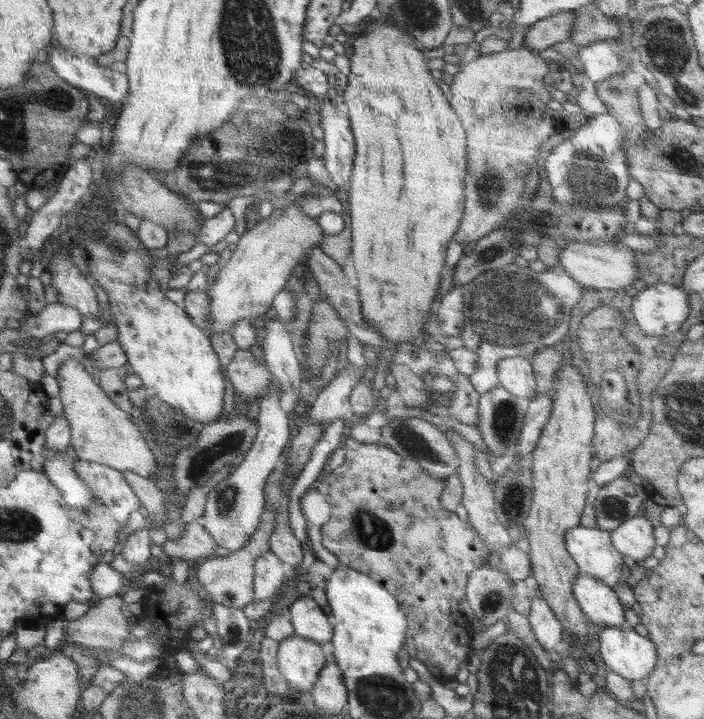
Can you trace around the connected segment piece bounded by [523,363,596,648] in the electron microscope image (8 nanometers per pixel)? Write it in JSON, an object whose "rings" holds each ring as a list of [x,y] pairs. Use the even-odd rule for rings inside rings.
{"rings":[[[564,364],[556,376],[560,377],[560,387],[554,389],[552,396],[552,414],[540,434],[540,440],[536,442],[536,448],[532,450],[533,467],[532,471],[532,504],[529,509],[529,516],[524,521],[524,530],[528,539],[528,553],[531,560],[531,575],[538,582],[542,598],[550,604],[552,612],[556,614],[558,622],[563,625],[564,630],[568,630],[572,636],[578,639],[578,648],[588,644],[588,625],[584,619],[584,612],[580,608],[578,601],[572,594],[572,582],[580,574],[578,565],[568,553],[564,544],[564,536],[570,528],[576,528],[579,525],[583,511],[586,505],[586,496],[588,495],[588,480],[595,467],[594,452],[596,449],[591,442],[594,438],[594,422],[596,420],[595,412],[591,403],[591,397],[586,393],[586,384],[580,374],[580,370],[572,364]]]}

